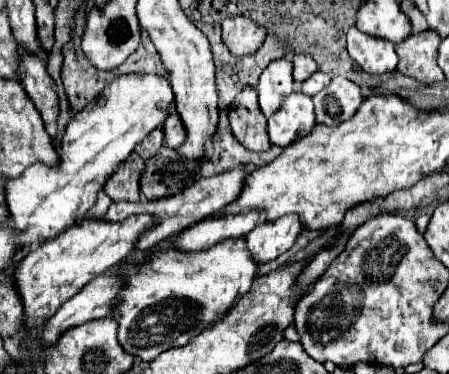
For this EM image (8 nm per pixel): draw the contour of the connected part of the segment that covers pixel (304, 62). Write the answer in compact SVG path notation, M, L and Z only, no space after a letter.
M295 54L295 58L293 58L293 78L295 78L295 82L301 84L313 72L317 72L317 62L311 56Z

